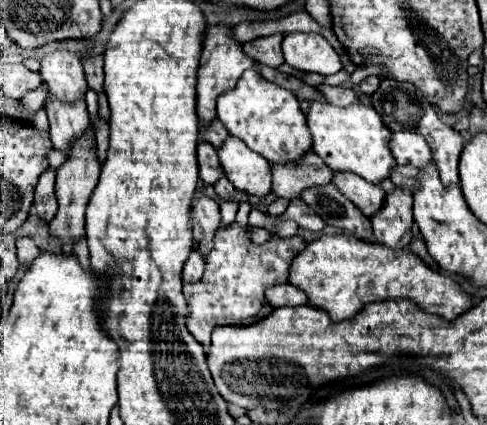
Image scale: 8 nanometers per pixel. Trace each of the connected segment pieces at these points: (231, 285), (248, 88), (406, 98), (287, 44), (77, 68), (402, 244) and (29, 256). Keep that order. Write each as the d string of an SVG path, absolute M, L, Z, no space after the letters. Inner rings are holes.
M233 222L229 228L219 228L213 236L213 250L207 254L205 274L199 282L183 284L187 300L187 330L207 350L213 328L237 326L255 320L267 306L265 290L277 284L289 282L289 266L293 256L305 248L301 236L277 238L267 244L253 244L247 236L247 228Z
M247 70L233 90L223 92L217 98L217 118L225 124L229 134L243 140L271 164L297 160L303 152L311 150L311 134L307 132L305 114L301 112L295 94L265 80L255 70Z
M383 78L379 90L375 94L371 94L371 106L377 110L377 114L383 118L383 122L387 124L387 128L391 132L411 130L411 132L419 132L427 140L427 144L431 146L431 152L433 152L433 162L437 164L443 184L459 182L457 162L459 162L459 156L463 150L463 136L461 136L461 132L455 132L451 126L447 126L437 116L435 108L431 104L427 104L427 98L413 84L403 84L403 82L391 80L391 78Z
M291 32L283 40L285 62L297 70L317 72L323 76L339 72L343 66L333 46L315 32Z
M57 50L43 56L39 74L47 82L49 92L59 100L77 100L87 90L81 62L71 50Z
M395 186L385 196L383 208L371 218L375 240L389 248L407 248L413 226L413 194L407 188Z
M27 236L23 238L17 238L17 256L21 260L21 264L25 264L25 268L35 260L35 256L39 254L41 250L35 246L35 242Z

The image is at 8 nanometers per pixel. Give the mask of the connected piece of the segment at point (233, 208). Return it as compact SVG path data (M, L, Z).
M237 200L221 202L221 222L223 222L223 224L231 224L231 222L235 220L237 208L239 208L239 202L237 202Z

